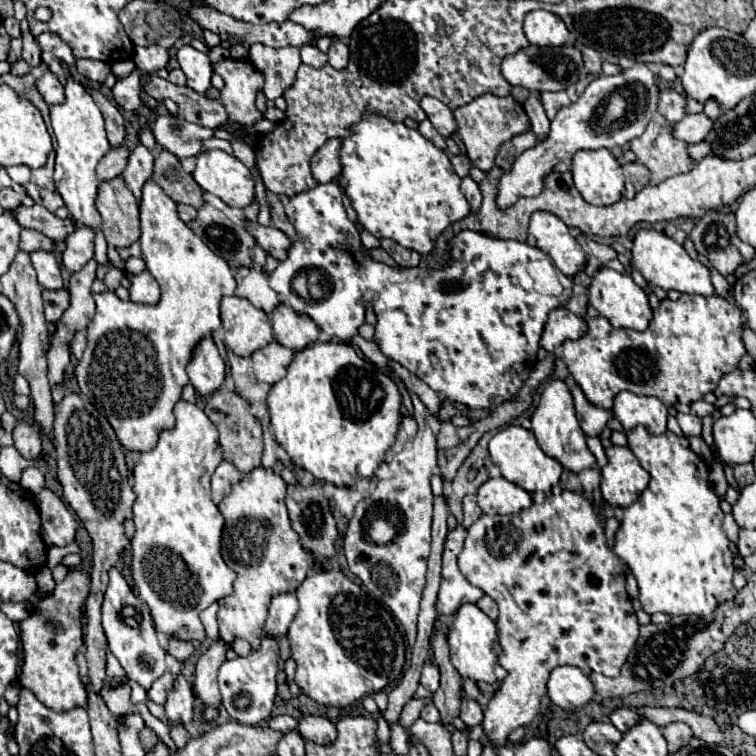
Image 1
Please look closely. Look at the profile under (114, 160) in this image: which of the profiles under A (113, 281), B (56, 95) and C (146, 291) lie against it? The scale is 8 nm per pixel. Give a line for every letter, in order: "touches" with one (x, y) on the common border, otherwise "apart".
A: apart
B: apart
C: apart

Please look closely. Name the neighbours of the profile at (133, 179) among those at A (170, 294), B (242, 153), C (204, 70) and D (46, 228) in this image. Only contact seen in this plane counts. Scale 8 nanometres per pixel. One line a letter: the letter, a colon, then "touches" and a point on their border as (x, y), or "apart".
A: touches (142, 188)
B: apart
C: apart
D: apart

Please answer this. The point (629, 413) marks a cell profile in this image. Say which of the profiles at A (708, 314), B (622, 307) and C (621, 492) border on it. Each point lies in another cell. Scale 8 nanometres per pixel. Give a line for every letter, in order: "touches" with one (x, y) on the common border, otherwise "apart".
A: touches (639, 394)
B: apart
C: apart

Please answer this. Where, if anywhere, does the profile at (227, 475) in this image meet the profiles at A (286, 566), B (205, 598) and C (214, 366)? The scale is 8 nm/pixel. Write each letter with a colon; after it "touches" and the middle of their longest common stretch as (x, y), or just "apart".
A: touches (230, 491)
B: touches (210, 484)
C: apart

